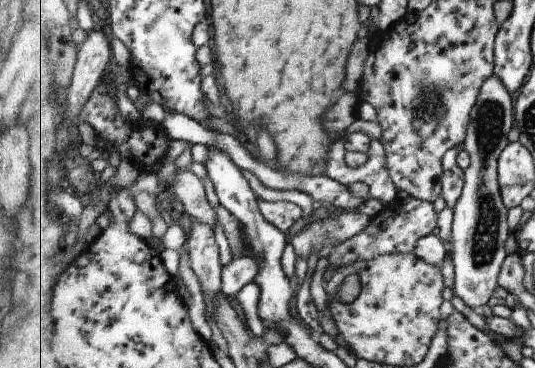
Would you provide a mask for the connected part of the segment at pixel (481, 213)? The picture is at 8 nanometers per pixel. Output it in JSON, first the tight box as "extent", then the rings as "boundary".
{"extent":[452,75,515,320],"boundary":[[[492,75],[481,88],[477,106],[471,112],[471,119],[467,131],[464,148],[470,153],[471,165],[465,170],[465,188],[459,203],[454,208],[452,222],[452,262],[454,264],[455,280],[453,291],[464,304],[475,312],[480,312],[485,320],[492,316],[492,308],[488,307],[488,300],[495,295],[499,286],[499,274],[506,255],[506,240],[510,238],[508,228],[508,207],[504,204],[499,185],[499,160],[502,151],[510,144],[508,134],[514,126],[515,96],[501,81]]]}

